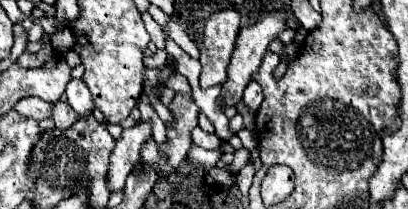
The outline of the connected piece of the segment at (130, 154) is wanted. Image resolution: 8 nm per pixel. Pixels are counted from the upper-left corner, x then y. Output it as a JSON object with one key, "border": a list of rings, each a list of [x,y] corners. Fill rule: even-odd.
{"border":[[[140,122],[122,132],[122,138],[116,142],[116,146],[110,154],[110,170],[106,174],[110,192],[124,190],[126,176],[140,162],[140,148],[150,136],[152,136],[152,130],[150,130],[148,122]]]}

